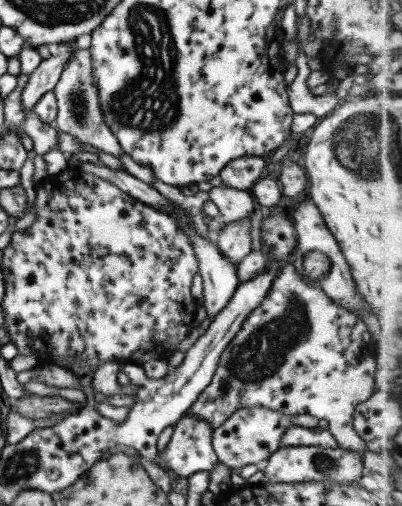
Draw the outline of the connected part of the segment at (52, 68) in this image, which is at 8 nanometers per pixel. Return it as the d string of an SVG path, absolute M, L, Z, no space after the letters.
M72 39L66 43L58 43L58 53L42 59L38 67L29 73L28 80L20 92L20 105L22 105L23 113L33 111L34 103L44 93L53 91L64 64L68 64L68 58L76 46L75 42L75 39Z

